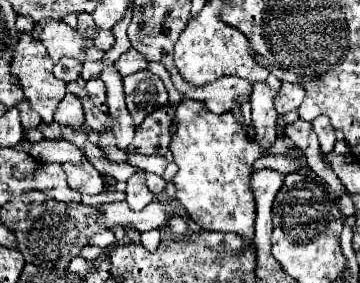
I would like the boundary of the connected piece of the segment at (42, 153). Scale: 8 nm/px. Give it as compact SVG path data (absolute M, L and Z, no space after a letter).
M42 140L42 142L32 142L28 144L28 154L40 162L72 162L72 164L82 164L86 154L72 142L64 140Z

